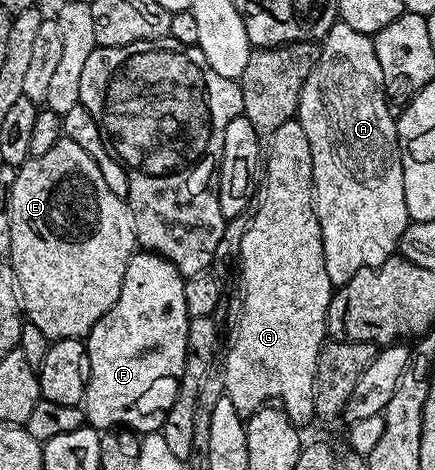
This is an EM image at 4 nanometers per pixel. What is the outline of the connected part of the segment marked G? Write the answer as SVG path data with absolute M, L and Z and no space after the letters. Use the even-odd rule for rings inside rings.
M299 119L282 122L282 126L274 130L266 144L266 172L267 168L268 177L262 180L262 195L248 220L246 234L242 234L238 273L244 301L240 304L240 317L236 320L236 333L232 336L228 356L223 357L224 395L234 402L234 410L245 418L269 402L278 402L293 424L305 426L313 423L316 414L316 367L320 350L326 343L328 307L334 285L330 282L330 274L326 274L322 230L312 207L310 142L306 142L306 130L302 130Z

